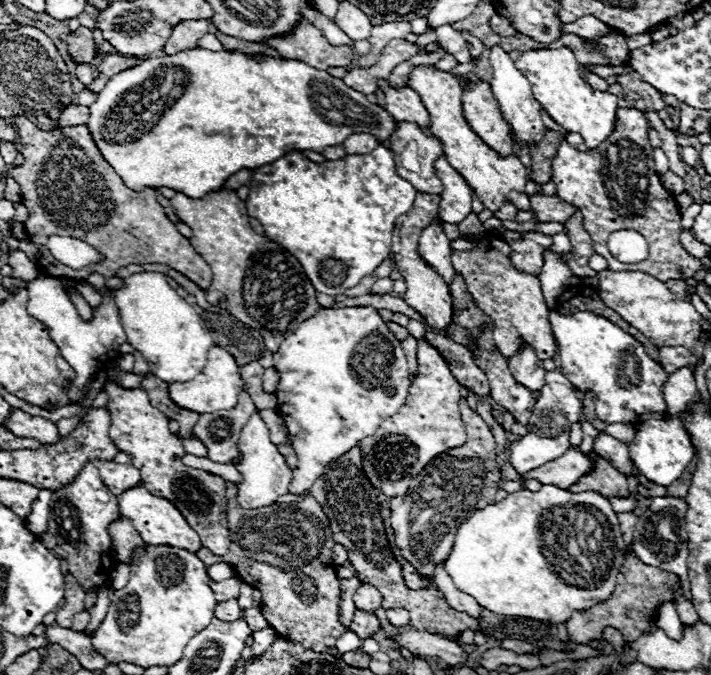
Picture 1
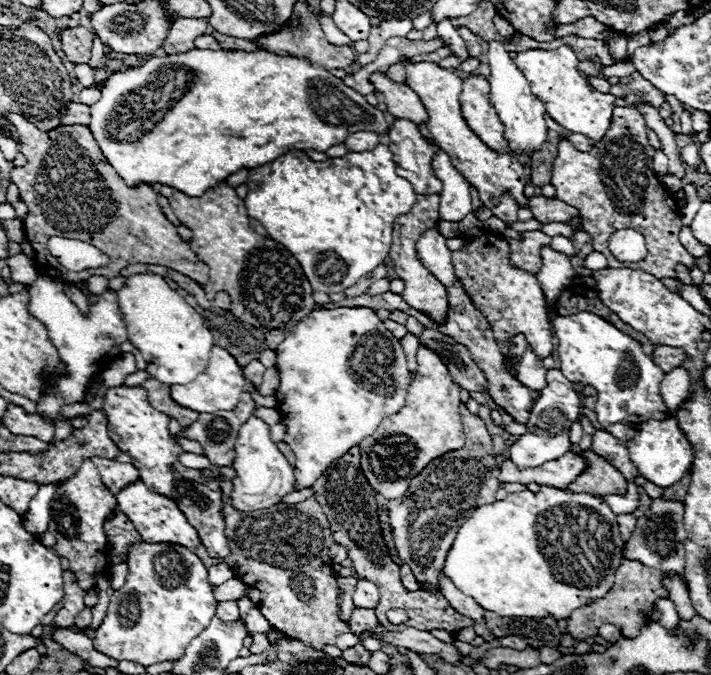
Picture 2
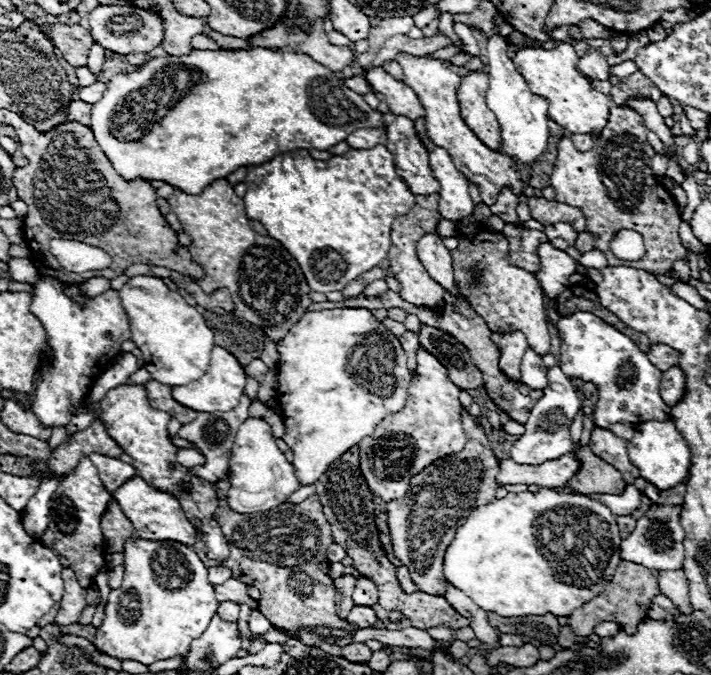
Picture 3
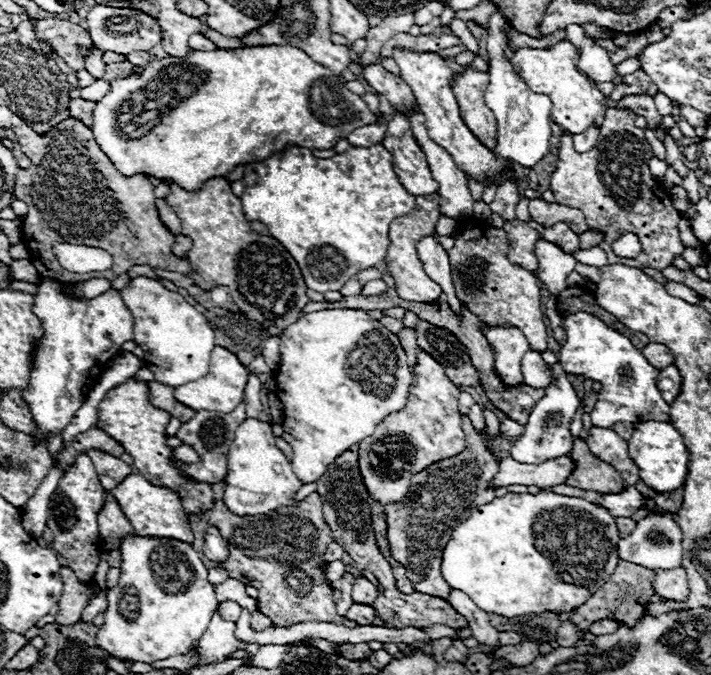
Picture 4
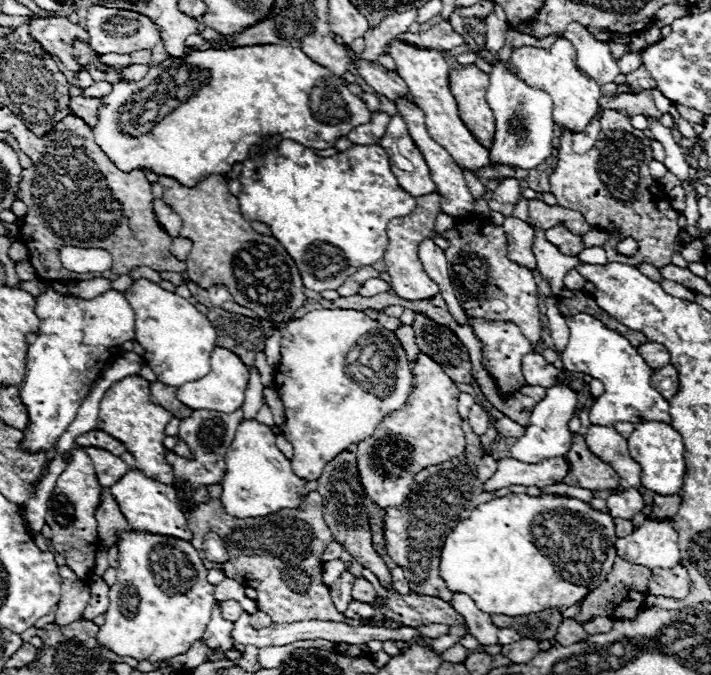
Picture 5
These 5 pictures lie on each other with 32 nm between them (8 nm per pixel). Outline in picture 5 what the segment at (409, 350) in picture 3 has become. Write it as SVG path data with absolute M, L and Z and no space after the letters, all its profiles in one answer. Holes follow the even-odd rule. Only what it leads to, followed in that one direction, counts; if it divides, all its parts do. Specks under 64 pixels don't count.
M400 324L400 326L396 328L396 334L398 334L398 338L400 338L400 342L402 342L402 346L404 346L406 354L408 354L408 360L414 362L416 356L420 354L420 350L418 350L418 346L416 346L416 342L414 342L414 330L412 330L412 326Z

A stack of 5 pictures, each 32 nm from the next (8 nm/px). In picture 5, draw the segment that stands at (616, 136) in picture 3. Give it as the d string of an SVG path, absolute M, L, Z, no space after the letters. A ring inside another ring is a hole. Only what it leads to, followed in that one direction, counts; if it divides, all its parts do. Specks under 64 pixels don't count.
M618 110L604 112L598 142L586 154L576 154L572 150L572 132L562 126L558 164L550 176L550 192L560 206L582 212L586 222L594 228L604 232L612 232L616 226L620 228L618 236L602 246L608 254L608 262L628 262L632 266L648 262L662 268L670 264L670 256L676 252L676 234L680 230L678 212L670 206L660 184L650 176L650 160L650 140L642 130L632 128L628 116ZM626 236L632 236L638 242L638 252L634 256L622 256L616 252L616 244Z

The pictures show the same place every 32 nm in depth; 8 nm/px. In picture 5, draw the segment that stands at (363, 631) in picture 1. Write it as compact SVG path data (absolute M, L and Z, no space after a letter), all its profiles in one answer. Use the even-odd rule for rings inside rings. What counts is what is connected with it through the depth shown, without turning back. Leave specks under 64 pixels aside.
M352 600L344 612L344 616L348 618L362 618L362 620L372 620L376 616L376 610L372 608L372 604L366 604L366 602L358 602L358 600Z

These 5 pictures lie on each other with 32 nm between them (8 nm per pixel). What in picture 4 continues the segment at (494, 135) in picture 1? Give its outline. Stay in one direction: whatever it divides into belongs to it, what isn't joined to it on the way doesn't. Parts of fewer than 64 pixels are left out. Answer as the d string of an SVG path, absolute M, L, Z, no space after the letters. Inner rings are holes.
M468 66L462 74L454 74L454 96L460 102L460 114L464 124L484 142L484 146L496 146L496 120L492 110L484 102L488 86L488 74Z

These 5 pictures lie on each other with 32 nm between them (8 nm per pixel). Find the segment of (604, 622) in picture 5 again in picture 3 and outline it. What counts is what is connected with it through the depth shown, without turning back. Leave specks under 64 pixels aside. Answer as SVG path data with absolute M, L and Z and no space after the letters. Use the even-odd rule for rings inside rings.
M604 621L595 626L595 634L600 637L615 636L619 629L620 628L616 623Z

